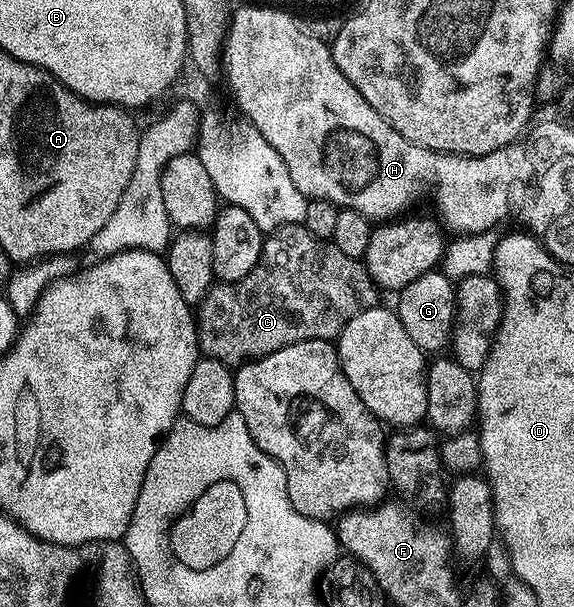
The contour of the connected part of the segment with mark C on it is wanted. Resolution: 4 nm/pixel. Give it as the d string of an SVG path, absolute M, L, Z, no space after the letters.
M302 223L283 225L266 234L261 259L240 281L212 285L207 298L197 306L199 348L206 356L235 367L246 359L263 357L286 345L302 341L331 341L361 311L380 304L381 290L358 257L345 255L335 242L313 235Z

